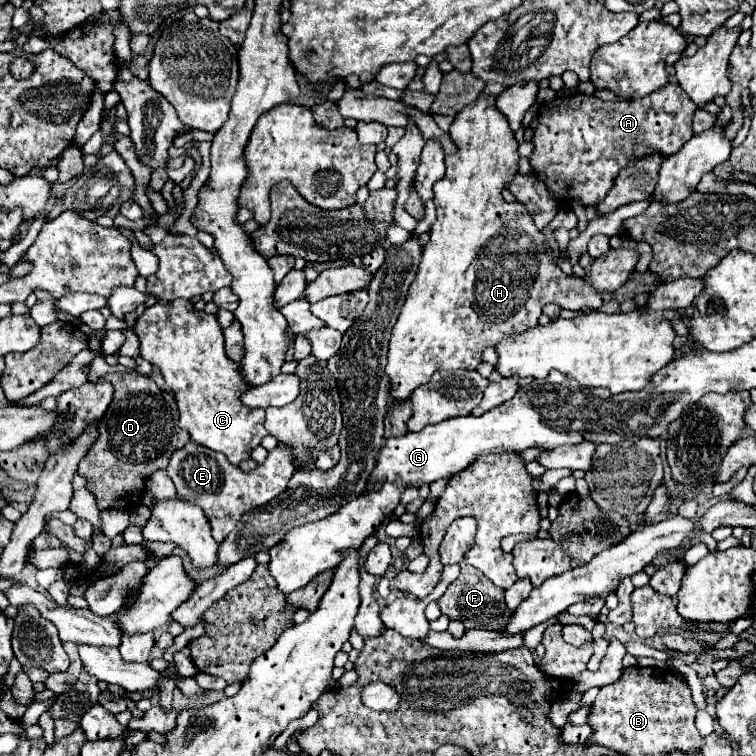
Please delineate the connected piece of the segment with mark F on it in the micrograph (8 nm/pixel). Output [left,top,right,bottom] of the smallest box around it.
[436,566,512,630]

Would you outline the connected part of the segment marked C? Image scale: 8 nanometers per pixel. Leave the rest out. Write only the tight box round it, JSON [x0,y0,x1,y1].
[136,300,268,466]

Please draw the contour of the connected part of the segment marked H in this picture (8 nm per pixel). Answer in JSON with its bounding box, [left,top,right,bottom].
[386,96,612,400]

